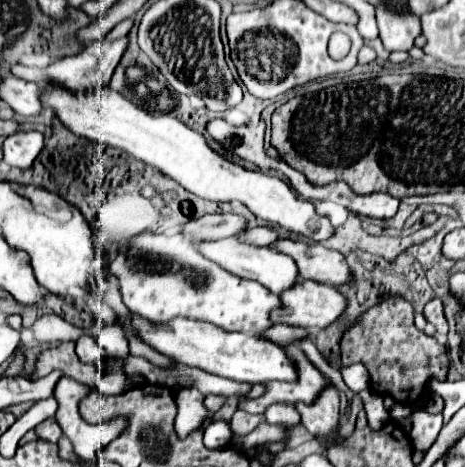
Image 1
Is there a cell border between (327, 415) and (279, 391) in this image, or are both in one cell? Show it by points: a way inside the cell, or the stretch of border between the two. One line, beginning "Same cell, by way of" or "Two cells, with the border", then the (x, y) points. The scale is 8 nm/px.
Two cells, with the border (294, 406), (299, 402), (310, 404), (311, 400), (314, 400), (315, 396), (318, 396), (318, 393), (326, 386), (327, 379)

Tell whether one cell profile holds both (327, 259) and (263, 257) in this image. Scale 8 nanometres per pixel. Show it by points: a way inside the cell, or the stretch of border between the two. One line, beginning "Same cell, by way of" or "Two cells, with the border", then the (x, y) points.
Two cells, with the border (269, 247), (273, 248), (275, 252), (283, 253), (294, 260), (298, 268), (299, 280)

